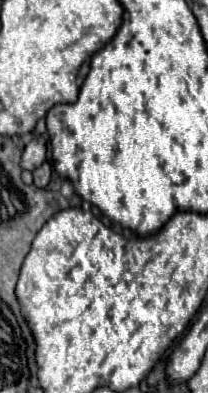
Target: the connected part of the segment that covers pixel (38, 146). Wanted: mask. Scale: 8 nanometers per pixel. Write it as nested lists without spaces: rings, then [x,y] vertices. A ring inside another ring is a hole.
[[[35,136],[35,138],[31,138],[31,142],[23,150],[21,168],[35,170],[45,162],[45,156],[47,156],[47,140],[43,136]]]

